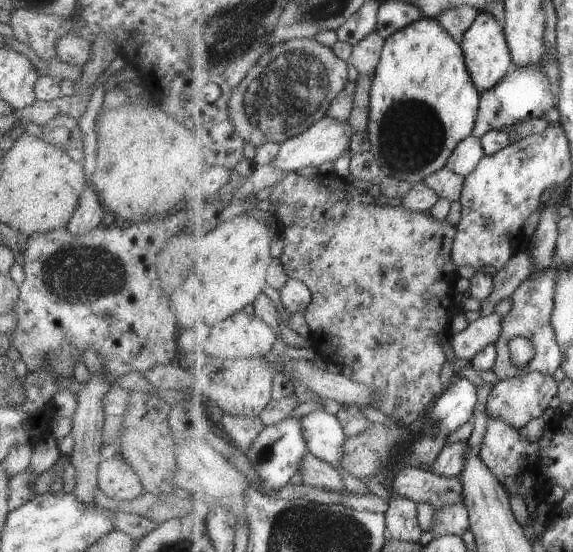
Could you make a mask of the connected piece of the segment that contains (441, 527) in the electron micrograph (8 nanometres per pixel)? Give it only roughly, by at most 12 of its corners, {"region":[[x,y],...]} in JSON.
{"region":[[465,502],[436,509],[433,534],[463,536],[471,528]]}

